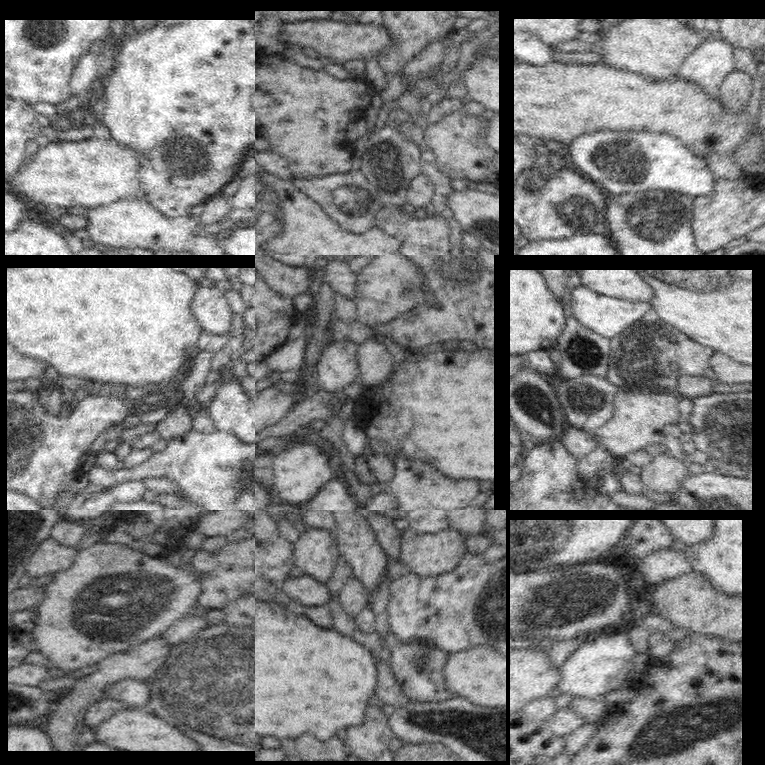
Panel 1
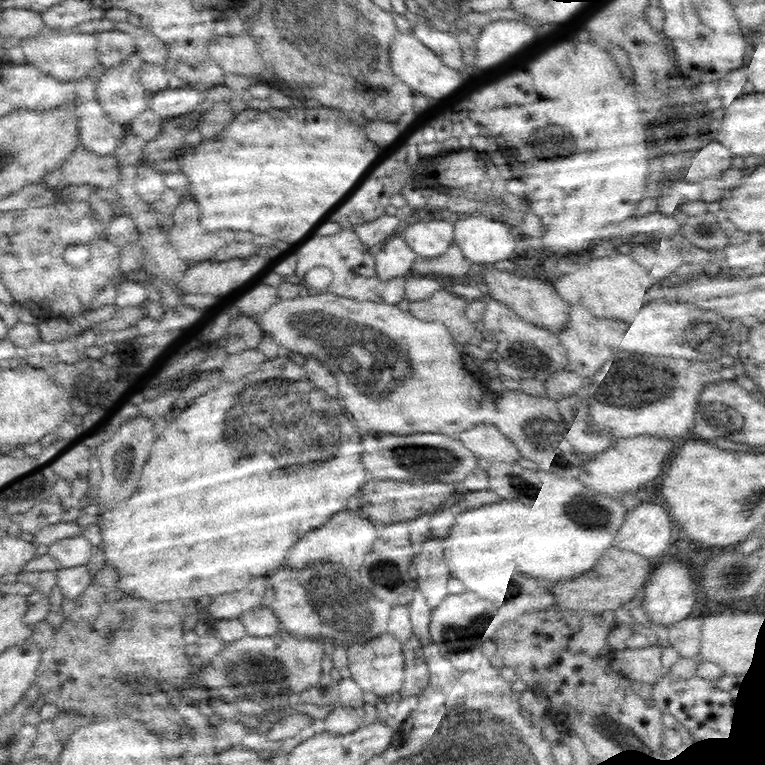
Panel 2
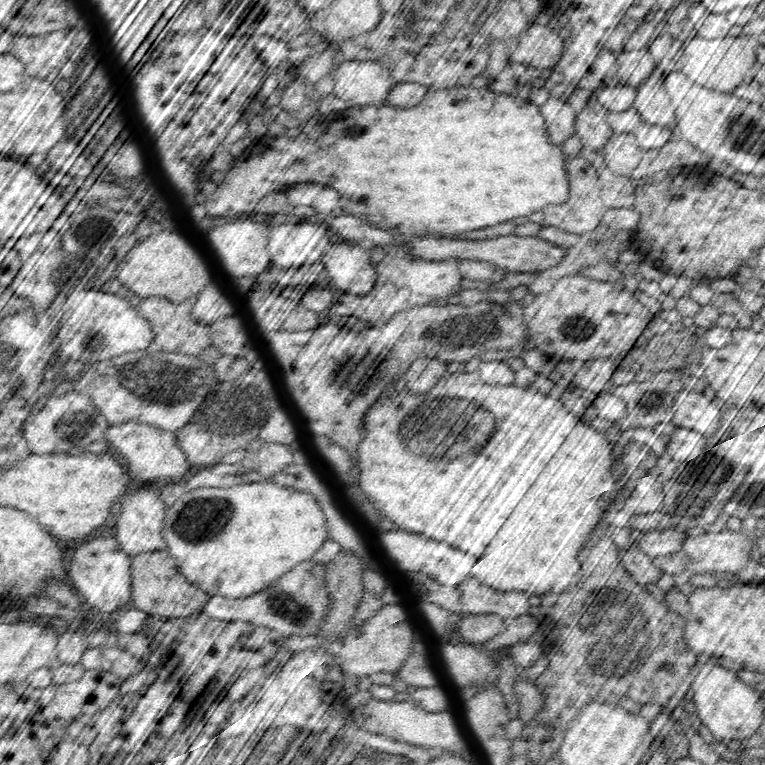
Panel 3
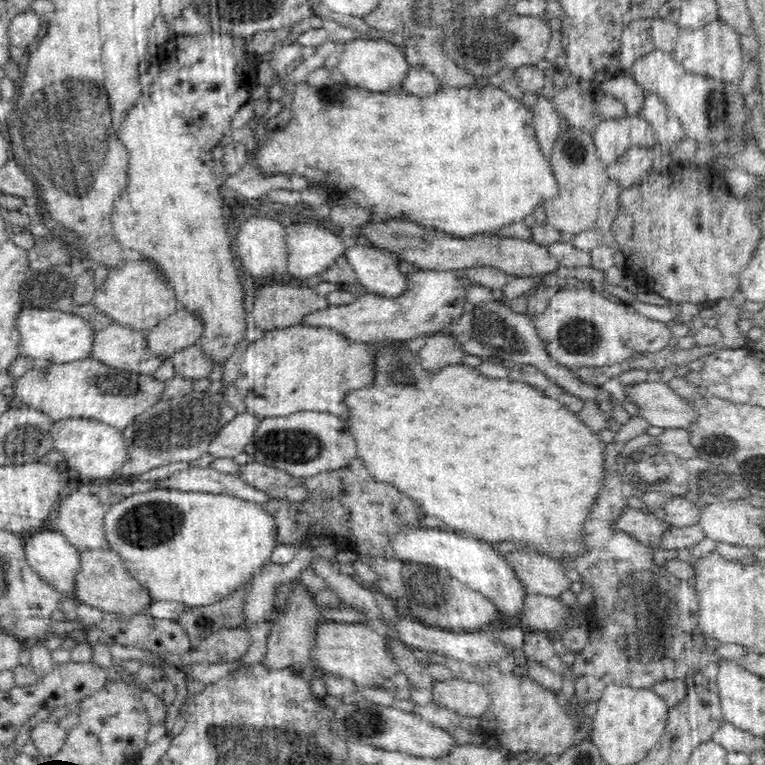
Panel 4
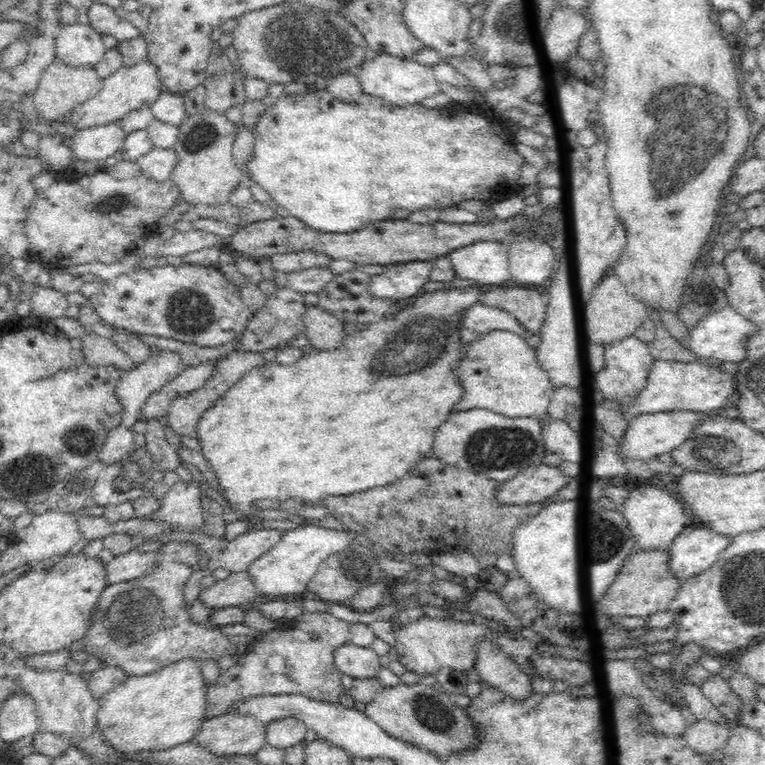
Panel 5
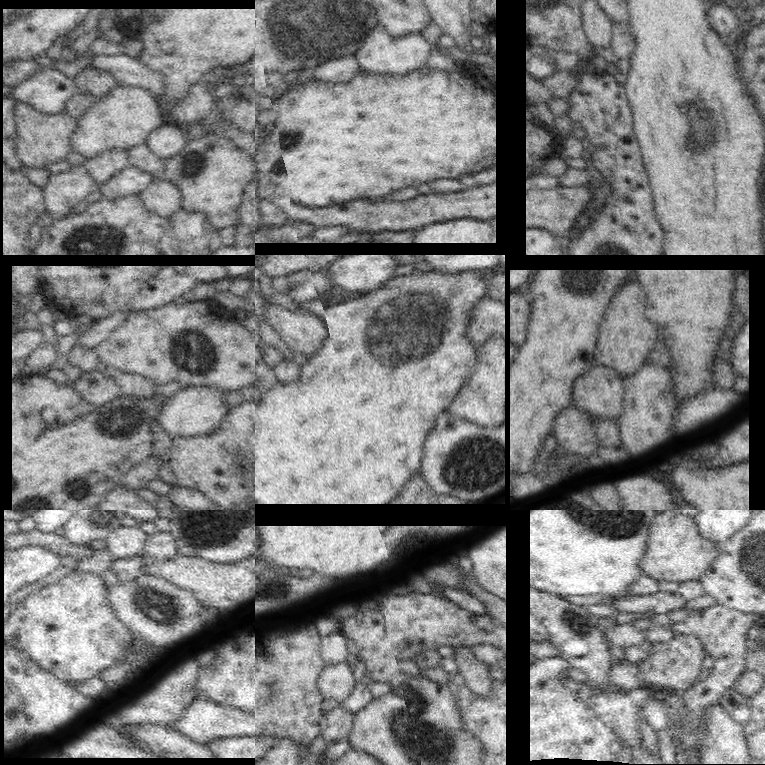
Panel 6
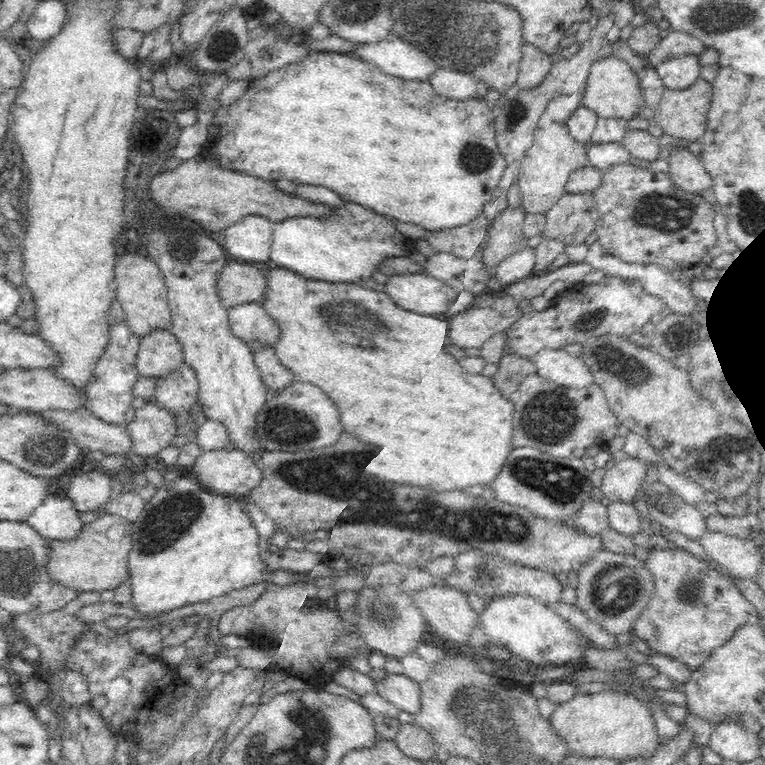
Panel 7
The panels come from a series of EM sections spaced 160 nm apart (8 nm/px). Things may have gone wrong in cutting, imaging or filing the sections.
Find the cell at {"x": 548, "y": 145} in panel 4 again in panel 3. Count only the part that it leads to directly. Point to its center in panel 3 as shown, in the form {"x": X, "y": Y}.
{"x": 558, "y": 116}

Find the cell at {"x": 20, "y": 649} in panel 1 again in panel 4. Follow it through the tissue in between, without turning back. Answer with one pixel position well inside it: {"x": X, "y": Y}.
{"x": 178, "y": 430}

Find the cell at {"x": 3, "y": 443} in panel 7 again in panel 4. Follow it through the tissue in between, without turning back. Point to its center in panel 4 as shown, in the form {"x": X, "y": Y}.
{"x": 16, "y": 437}

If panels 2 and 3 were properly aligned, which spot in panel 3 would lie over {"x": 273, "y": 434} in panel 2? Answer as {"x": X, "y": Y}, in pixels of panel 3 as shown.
{"x": 462, "y": 443}

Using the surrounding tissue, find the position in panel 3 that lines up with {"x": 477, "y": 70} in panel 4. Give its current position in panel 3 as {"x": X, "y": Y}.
{"x": 472, "y": 77}

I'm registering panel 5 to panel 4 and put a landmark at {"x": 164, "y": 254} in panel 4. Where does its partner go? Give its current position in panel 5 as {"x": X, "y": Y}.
{"x": 587, "y": 260}

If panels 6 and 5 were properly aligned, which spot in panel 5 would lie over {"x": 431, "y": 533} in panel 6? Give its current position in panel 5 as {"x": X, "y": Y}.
{"x": 451, "y": 481}

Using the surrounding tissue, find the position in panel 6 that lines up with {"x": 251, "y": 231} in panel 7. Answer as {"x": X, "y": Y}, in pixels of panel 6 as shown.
{"x": 540, "y": 244}

